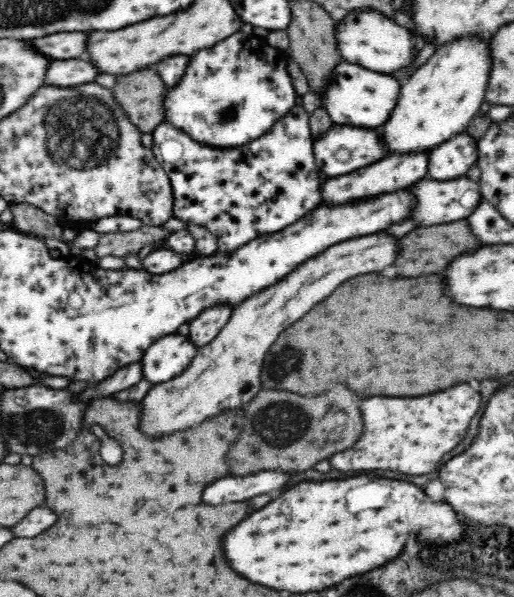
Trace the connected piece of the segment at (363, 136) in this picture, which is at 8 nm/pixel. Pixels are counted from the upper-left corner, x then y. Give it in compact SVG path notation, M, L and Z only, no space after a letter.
M334 124L325 135L314 139L313 151L319 170L328 177L339 177L354 172L389 155L388 147L384 145L384 137L378 130L340 124Z

